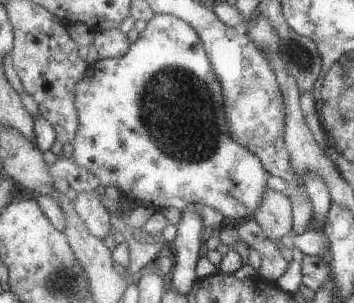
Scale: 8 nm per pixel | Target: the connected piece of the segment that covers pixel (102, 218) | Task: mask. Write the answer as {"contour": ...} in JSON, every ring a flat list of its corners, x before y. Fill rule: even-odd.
{"contour":[[101,190,94,192,78,193,75,200,79,216,85,220,89,226,91,234,99,238,107,238,114,229,111,226,111,216,109,210,101,202]]}

